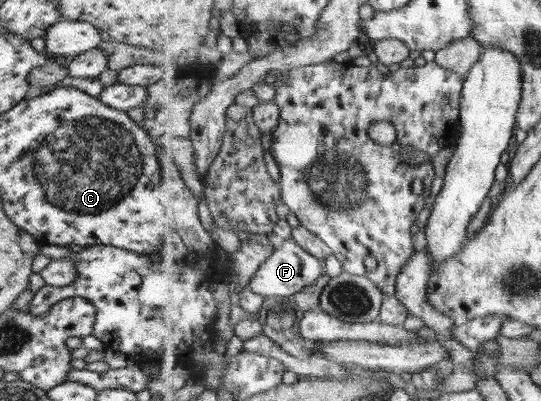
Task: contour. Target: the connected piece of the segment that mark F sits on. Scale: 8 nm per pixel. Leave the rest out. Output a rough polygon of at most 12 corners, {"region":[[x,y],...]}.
{"region":[[294,239],[279,243],[248,289],[290,298],[324,274]]}

